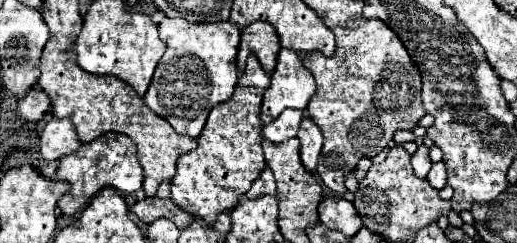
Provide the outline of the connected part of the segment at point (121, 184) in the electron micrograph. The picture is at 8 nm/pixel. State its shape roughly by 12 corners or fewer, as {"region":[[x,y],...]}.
{"region":[[109,132],[63,156],[57,202],[77,214],[105,186],[143,188],[137,148]]}

